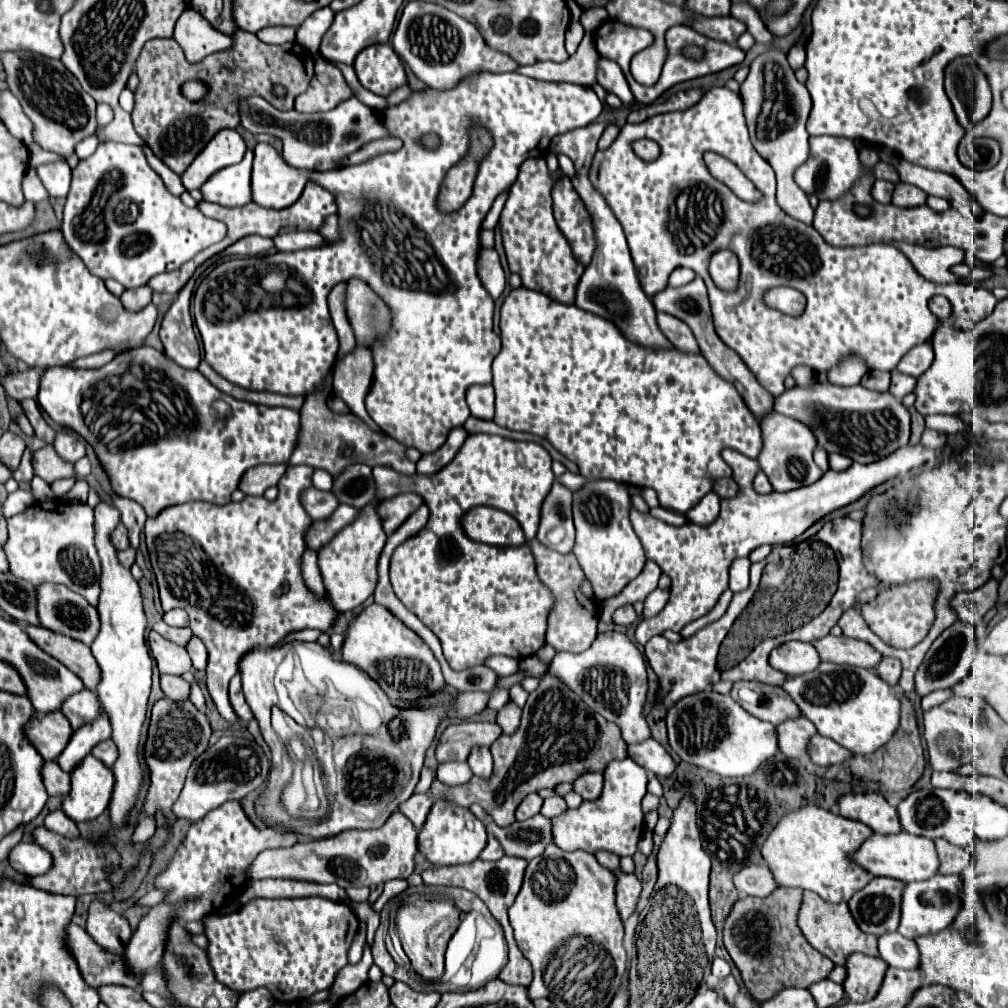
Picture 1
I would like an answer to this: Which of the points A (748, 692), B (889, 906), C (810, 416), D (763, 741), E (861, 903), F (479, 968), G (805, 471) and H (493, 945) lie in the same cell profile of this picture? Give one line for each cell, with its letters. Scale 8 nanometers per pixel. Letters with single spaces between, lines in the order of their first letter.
A
B E
C
D
F H
G

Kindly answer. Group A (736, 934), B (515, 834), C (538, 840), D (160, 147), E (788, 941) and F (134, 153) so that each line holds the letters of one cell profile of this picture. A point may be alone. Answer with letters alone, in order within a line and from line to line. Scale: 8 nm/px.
A E
B C
D
F

